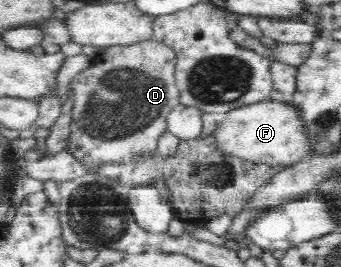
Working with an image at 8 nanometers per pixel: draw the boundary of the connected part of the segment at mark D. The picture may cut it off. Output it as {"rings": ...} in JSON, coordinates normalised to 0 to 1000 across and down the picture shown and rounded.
{"rings":[[[452,150],[299,187],[293,225],[235,270],[208,311],[208,333],[220,337],[223,360],[199,566],[252,603],[349,603],[396,581],[405,566],[457,558],[460,532],[490,491],[493,434],[516,397],[534,390],[513,292],[519,236],[522,202],[475,157]]]}

